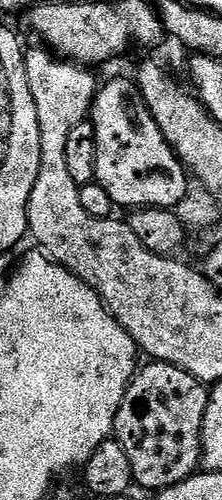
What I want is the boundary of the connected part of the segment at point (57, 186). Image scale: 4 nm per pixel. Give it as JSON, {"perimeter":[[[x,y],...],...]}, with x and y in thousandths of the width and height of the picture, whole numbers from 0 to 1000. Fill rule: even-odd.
{"perimeter":[[[126,96],[113,106],[131,182],[167,214],[167,246],[185,262],[185,342],[167,342],[167,366],[122,408],[122,438],[140,446],[239,446],[266,434],[374,424],[356,372],[329,350],[311,350],[311,332],[293,326],[293,286],[311,286],[311,262],[405,236],[437,160],[405,136],[270,118],[207,96],[171,96]]]}

